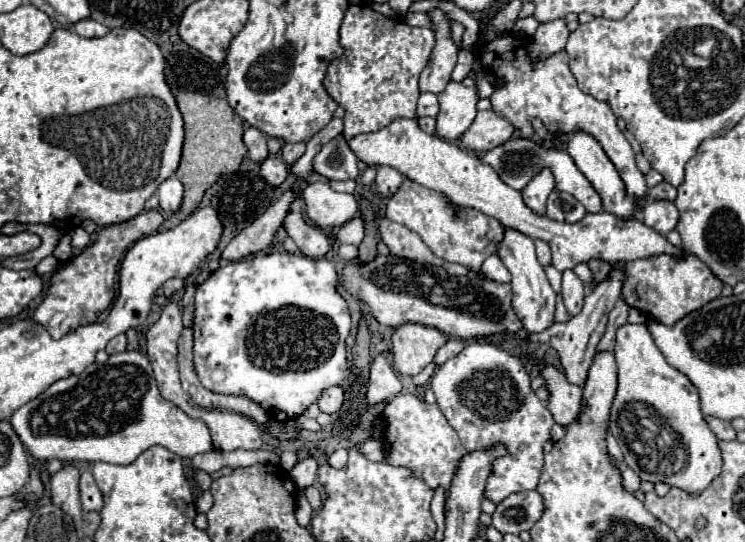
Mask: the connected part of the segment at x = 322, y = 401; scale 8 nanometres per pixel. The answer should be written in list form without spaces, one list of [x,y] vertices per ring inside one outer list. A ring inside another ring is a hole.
[[[334,385],[320,395],[318,405],[320,405],[320,411],[324,413],[336,413],[342,407],[342,401],[344,401],[344,391],[340,385]]]

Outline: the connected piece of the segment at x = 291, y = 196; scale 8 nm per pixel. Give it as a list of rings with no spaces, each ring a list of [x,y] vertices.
[[[302,183],[298,191],[286,189],[282,197],[272,203],[264,215],[260,215],[254,223],[250,223],[246,229],[242,229],[222,251],[224,261],[240,261],[248,255],[254,255],[262,249],[268,249],[272,239],[276,237],[276,231],[284,225],[284,217],[290,213],[290,205],[296,199],[302,199],[302,193],[308,183]]]

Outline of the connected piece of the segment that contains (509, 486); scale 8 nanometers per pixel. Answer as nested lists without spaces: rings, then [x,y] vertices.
[[[474,341],[466,345],[460,355],[436,367],[430,389],[436,395],[438,407],[470,453],[488,451],[496,445],[506,447],[506,455],[492,461],[492,473],[484,487],[486,499],[500,503],[510,493],[536,489],[544,465],[544,443],[550,441],[554,419],[530,387],[530,375],[516,355],[492,343]]]

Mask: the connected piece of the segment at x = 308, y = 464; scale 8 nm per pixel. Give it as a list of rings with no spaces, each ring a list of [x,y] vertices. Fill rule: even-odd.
[[[308,457],[308,459],[294,465],[294,469],[290,471],[290,479],[296,483],[298,489],[304,489],[304,487],[310,487],[316,481],[316,471],[318,471],[316,459]]]

